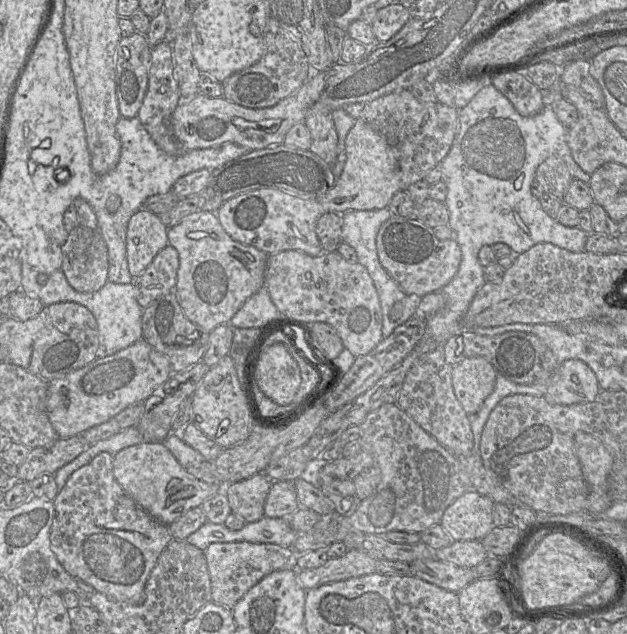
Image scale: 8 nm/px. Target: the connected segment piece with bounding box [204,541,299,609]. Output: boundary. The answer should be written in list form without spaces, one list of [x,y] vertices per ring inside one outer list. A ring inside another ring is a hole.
[[[212,543],[204,550],[214,603],[233,609],[236,603],[268,574],[278,570],[297,569],[297,554],[289,547],[271,543]]]

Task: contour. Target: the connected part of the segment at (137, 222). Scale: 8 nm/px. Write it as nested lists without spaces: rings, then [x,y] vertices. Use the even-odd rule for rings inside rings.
[[[139,209],[131,216],[126,231],[126,258],[133,278],[169,244],[167,230],[159,216],[147,209]]]

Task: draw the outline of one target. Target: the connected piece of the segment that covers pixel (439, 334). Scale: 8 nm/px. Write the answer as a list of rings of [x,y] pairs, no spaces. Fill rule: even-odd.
[[[493,84],[486,85],[481,91],[479,91],[472,100],[463,108],[459,109],[459,127],[458,132],[454,138],[453,144],[450,148],[450,151],[446,157],[442,160],[442,181],[447,185],[447,196],[445,204],[449,211],[449,222],[448,226],[453,230],[453,238],[457,241],[462,252],[462,259],[459,266],[459,269],[453,279],[444,286],[440,291],[443,293],[445,298],[444,306],[432,314],[426,319],[426,327],[424,333],[424,339],[434,339],[436,342],[443,345],[449,338],[452,336],[463,332],[463,316],[466,314],[469,305],[471,304],[474,296],[478,290],[486,283],[485,278],[485,268],[480,264],[478,260],[478,253],[484,245],[492,246],[496,243],[505,243],[507,244],[512,251],[522,254],[528,251],[532,246],[539,243],[551,243],[560,248],[566,249],[573,253],[580,253],[585,251],[586,240],[589,236],[589,233],[583,231],[579,226],[578,227],[568,227],[562,225],[558,220],[551,218],[542,208],[542,205],[537,197],[535,197],[531,192],[531,184],[535,179],[536,170],[539,165],[544,162],[548,157],[555,156],[561,158],[567,165],[573,179],[581,180],[584,183],[590,183],[591,175],[584,172],[578,164],[574,161],[572,157],[571,150],[567,143],[568,128],[566,128],[557,118],[557,115],[553,111],[550,104],[546,104],[541,112],[534,116],[521,116],[510,100],[504,96],[499,90],[497,90]]]

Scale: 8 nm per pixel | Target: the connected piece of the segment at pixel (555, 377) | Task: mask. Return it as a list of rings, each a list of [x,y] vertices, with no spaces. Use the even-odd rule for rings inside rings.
[[[564,361],[553,373],[546,401],[556,405],[573,405],[592,402],[601,389],[594,371],[583,361]]]

